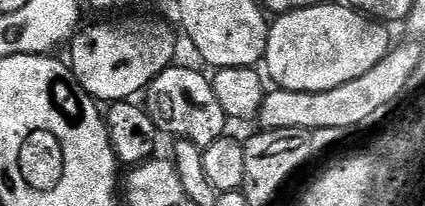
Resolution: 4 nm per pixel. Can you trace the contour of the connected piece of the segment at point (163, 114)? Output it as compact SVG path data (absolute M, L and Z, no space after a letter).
M171 66L162 71L145 91L144 107L159 133L170 134L192 142L200 149L208 147L214 140L221 138L226 122L222 104L214 95L211 79L204 73Z

